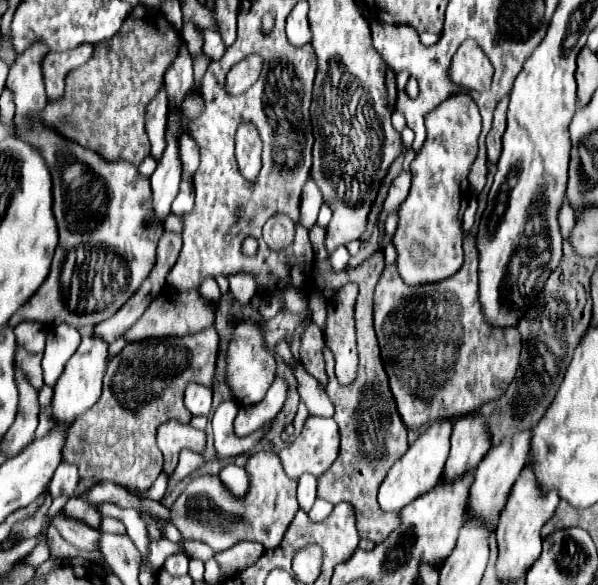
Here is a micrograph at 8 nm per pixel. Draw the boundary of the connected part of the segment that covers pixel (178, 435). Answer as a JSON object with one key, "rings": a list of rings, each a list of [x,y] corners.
{"rings":[[[170,420],[158,427],[156,442],[164,454],[164,474],[170,478],[180,452],[184,449],[202,453],[206,444],[204,431],[197,430],[189,424],[182,424],[177,420]]]}

